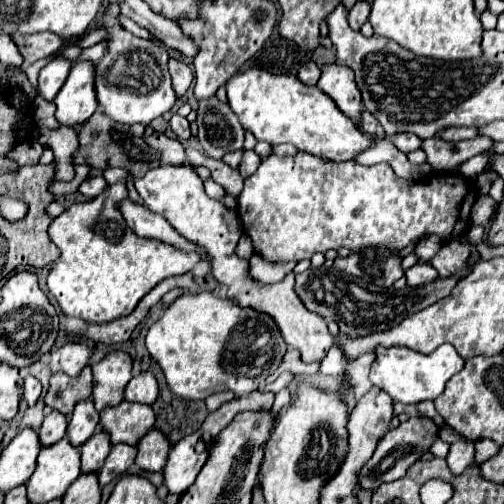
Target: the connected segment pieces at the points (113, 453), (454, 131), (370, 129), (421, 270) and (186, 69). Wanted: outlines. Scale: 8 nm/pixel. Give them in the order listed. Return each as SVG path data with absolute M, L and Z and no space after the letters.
M124 443L120 445L112 445L106 463L98 475L100 487L108 485L112 479L116 479L118 475L122 475L124 471L128 471L134 465L134 457L136 457L136 447L128 447Z
M450 127L440 133L440 139L444 141L464 141L476 137L476 127Z
M363 110L361 116L362 131L370 135L375 135L378 127L378 121L376 120L376 118L366 110Z
M418 263L406 271L408 287L420 287L424 283L432 283L432 279L436 279L436 277L438 277L438 273L430 263Z
M170 59L168 69L170 69L170 75L172 75L172 89L174 89L176 97L180 99L188 91L190 83L194 79L192 69L190 69L190 65L186 65L182 61L176 61L176 59Z

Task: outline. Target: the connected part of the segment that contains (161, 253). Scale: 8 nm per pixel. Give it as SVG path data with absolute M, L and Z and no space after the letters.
M118 181L108 185L96 199L70 205L50 223L48 235L62 255L48 275L48 289L68 317L88 323L108 323L126 317L152 287L166 277L192 271L200 261L200 253L196 251L184 253L174 245L136 237L116 211L116 203L126 195L126 181Z

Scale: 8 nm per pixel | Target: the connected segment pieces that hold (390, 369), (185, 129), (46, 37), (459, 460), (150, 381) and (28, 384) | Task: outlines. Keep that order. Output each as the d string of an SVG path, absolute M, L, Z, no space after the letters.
M442 345L436 351L422 355L408 347L376 347L376 359L370 367L370 381L386 391L394 401L400 403L420 403L424 399L436 399L444 393L444 385L452 375L456 375L464 363L464 359L456 353L452 345Z
M172 115L172 119L170 119L170 129L174 131L174 135L176 135L180 141L190 139L190 123L188 123L184 117Z
M16 31L10 37L16 43L24 61L28 61L28 63L34 63L38 59L46 59L46 57L54 55L64 45L64 41L58 35L52 35L48 31L46 33L34 33L34 35L22 35Z
M464 439L452 443L446 463L452 473L462 473L464 469L468 469L474 463L474 443L468 443Z
M150 371L140 373L138 377L130 379L130 383L126 385L126 393L124 393L126 401L152 405L156 397L158 397L158 383Z
M26 377L24 381L24 399L28 401L28 405L34 405L40 397L40 391L42 391L42 385L36 377Z

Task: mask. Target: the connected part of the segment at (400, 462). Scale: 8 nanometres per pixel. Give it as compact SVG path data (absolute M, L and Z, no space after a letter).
M412 417L412 419L404 421L404 423L400 423L396 429L388 431L378 441L374 455L370 457L370 461L358 473L358 487L368 489L368 491L376 491L380 485L404 477L406 469L412 463L416 463L428 451L428 447L436 441L436 437L438 437L438 427L434 423L428 423L428 419Z

